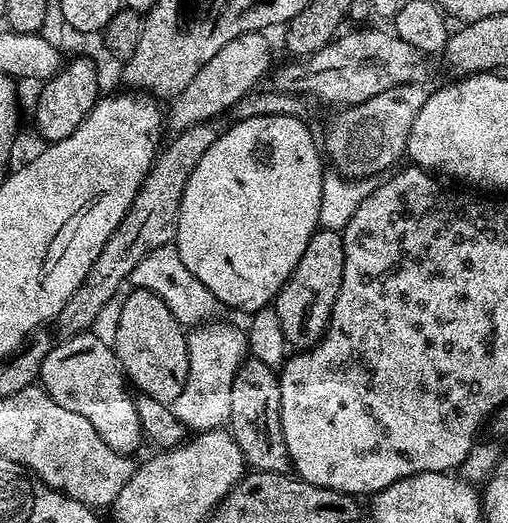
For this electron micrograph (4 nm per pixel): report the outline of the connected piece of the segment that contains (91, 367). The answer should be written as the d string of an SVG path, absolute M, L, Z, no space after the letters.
M83 332L72 339L56 342L41 365L39 379L47 395L53 397L53 401L57 401L57 405L61 405L61 409L69 409L69 413L81 413L81 417L85 417L85 421L89 421L89 425L93 425L93 429L97 429L97 433L101 433L101 441L105 441L105 445L109 445L109 449L131 457L134 456L134 451L145 443L143 426L137 417L135 399L127 396L129 383L123 374L122 367L119 366L114 348L108 342L106 344L95 336L94 332Z

